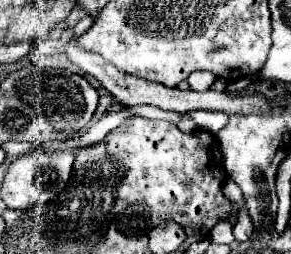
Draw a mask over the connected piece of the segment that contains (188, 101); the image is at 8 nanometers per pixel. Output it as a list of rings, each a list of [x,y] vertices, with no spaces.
[[[69,41],[67,49],[65,49],[69,61],[73,65],[77,65],[85,75],[93,75],[103,89],[107,89],[115,99],[119,99],[123,105],[133,107],[133,105],[155,105],[159,109],[165,111],[179,111],[179,113],[187,113],[193,109],[207,109],[207,111],[223,111],[227,115],[231,113],[271,113],[273,109],[269,107],[269,101],[259,93],[259,95],[245,95],[245,97],[233,97],[227,93],[217,93],[217,91],[181,91],[181,89],[169,89],[161,83],[155,81],[147,81],[147,79],[139,79],[135,75],[127,75],[125,71],[119,71],[115,65],[107,63],[101,55],[95,55],[91,51],[85,51],[83,47],[77,45],[77,41]]]

